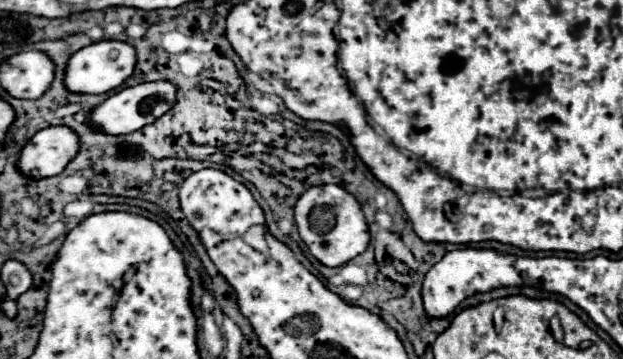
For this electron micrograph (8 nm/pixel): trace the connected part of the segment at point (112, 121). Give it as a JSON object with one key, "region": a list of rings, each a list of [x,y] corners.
{"region":[[[159,80],[159,82],[143,82],[137,86],[123,88],[121,92],[113,94],[107,98],[103,104],[99,104],[91,112],[91,124],[107,134],[129,134],[135,132],[147,124],[153,124],[157,118],[167,114],[175,106],[177,98],[177,86],[169,80]]]}

